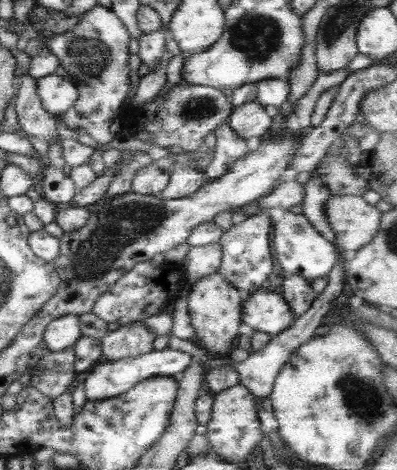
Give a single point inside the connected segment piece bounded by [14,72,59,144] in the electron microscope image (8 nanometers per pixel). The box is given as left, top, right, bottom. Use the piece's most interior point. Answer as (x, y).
(34, 118)

